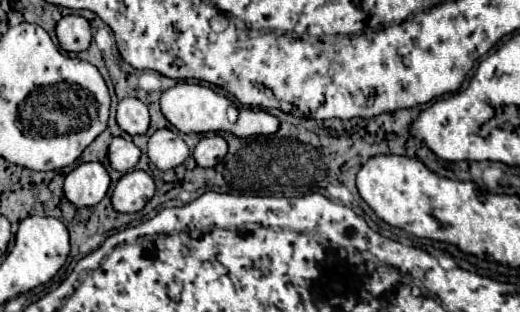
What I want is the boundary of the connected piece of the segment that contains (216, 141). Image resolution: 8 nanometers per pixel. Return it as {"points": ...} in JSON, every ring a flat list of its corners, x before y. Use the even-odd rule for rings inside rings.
{"points":[[207,136,207,138,201,138,199,144,195,146,193,150,193,158,199,166,203,168,211,168,211,166,217,166,223,156,227,154,227,142,221,138,221,136]]}

